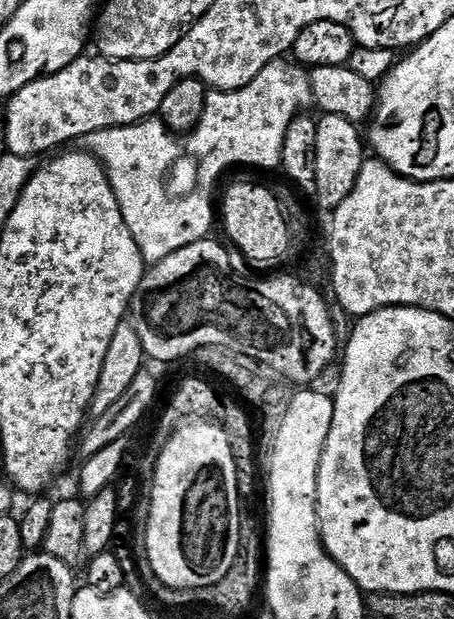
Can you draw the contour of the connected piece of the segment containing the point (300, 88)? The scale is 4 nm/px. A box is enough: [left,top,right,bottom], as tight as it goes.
[84,58,313,265]

